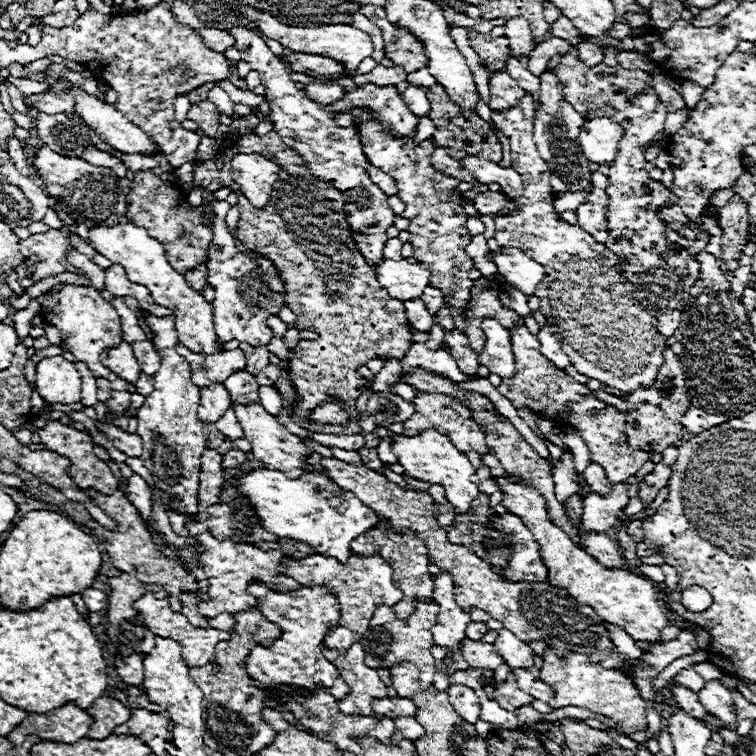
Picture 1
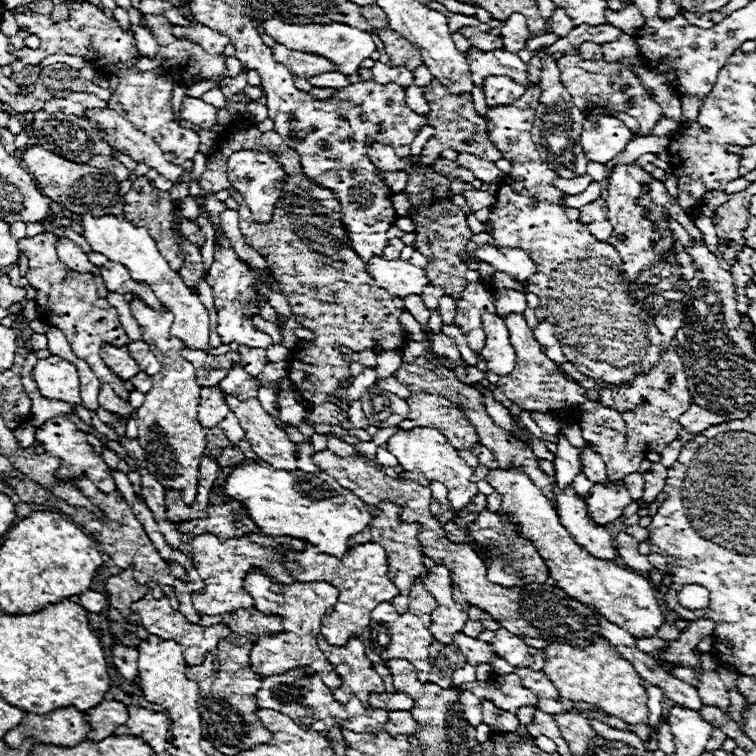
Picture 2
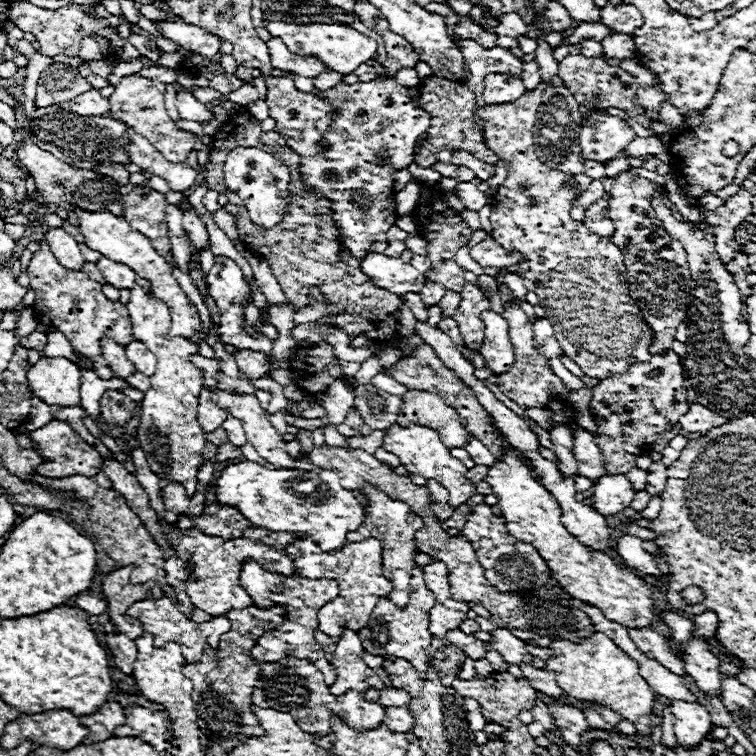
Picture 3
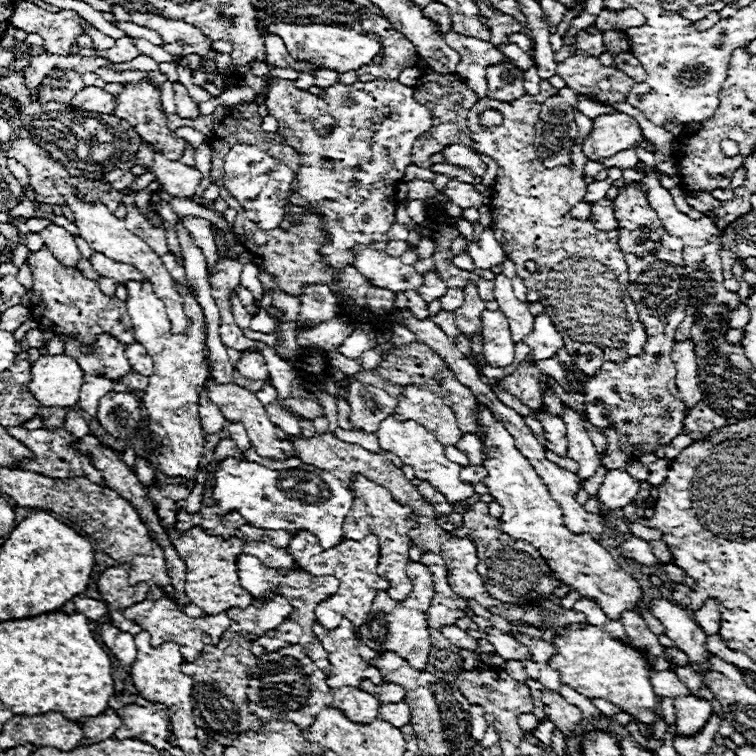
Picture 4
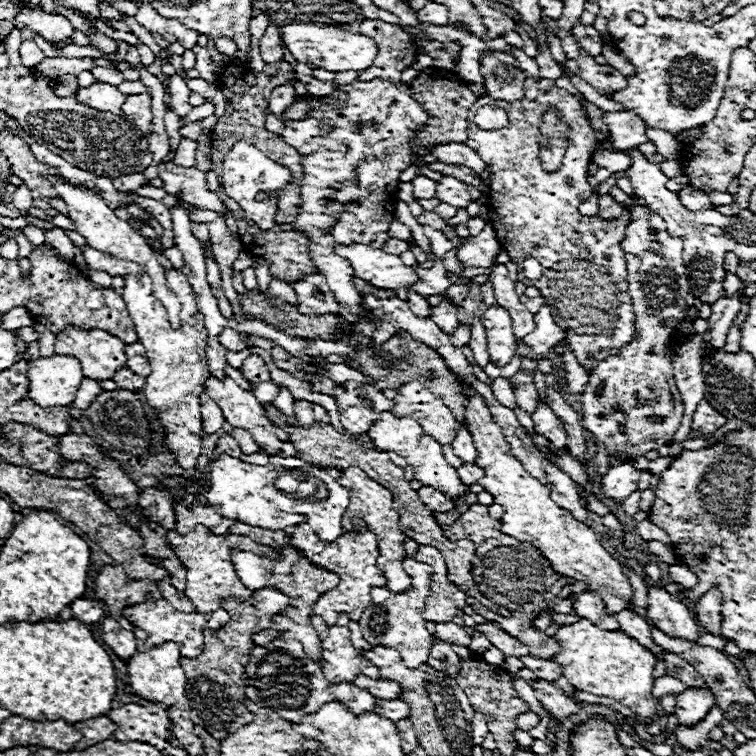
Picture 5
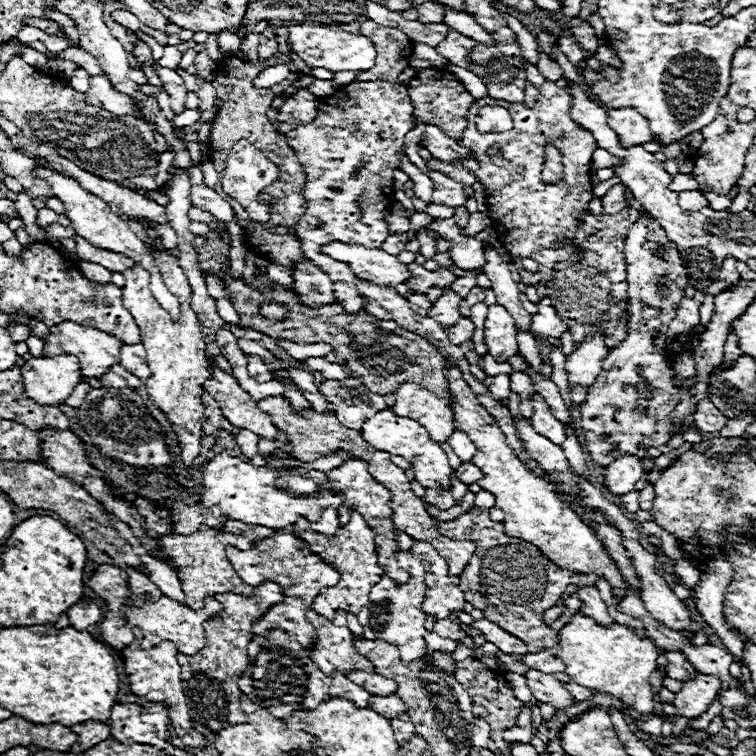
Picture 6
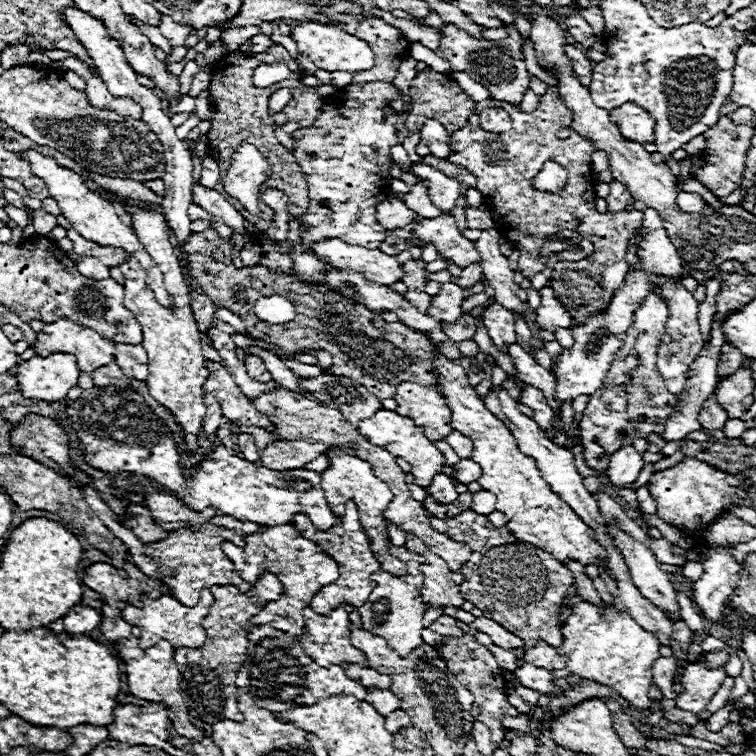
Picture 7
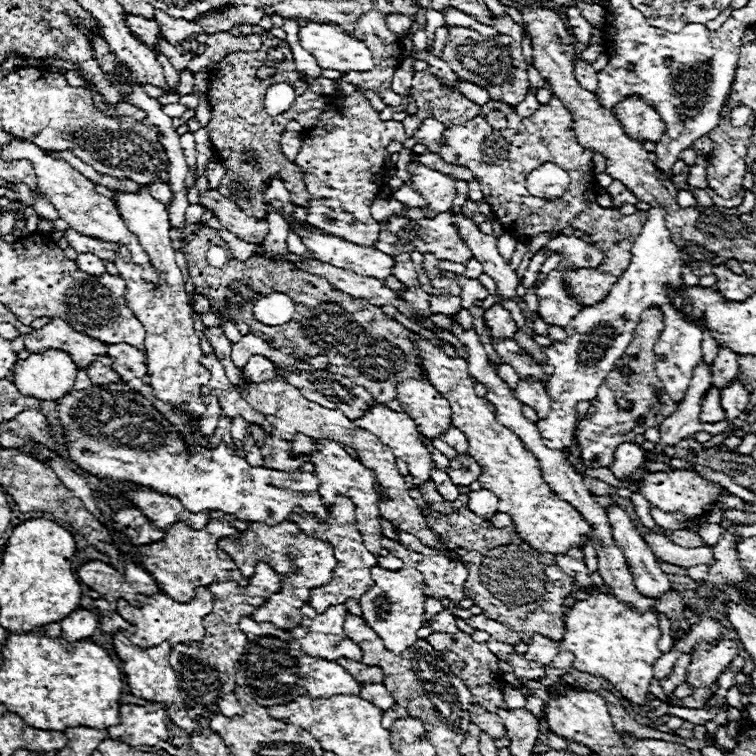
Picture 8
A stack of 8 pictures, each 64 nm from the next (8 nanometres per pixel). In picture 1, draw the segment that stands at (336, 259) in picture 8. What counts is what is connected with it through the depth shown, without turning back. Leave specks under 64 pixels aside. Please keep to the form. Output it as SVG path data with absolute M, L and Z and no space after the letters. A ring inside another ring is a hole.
M380 260L374 266L374 272L380 286L386 288L392 298L402 302L420 298L424 288L430 284L430 270L420 264L410 264L408 260Z

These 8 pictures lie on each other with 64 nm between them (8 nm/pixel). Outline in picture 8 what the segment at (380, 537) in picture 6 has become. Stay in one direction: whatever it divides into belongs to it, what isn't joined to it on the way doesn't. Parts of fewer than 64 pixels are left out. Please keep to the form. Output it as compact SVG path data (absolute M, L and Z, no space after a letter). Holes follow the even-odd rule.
M298 432L292 440L292 452L294 452L294 456L304 454L308 458L308 462L314 464L312 474L316 474L320 480L318 488L320 488L320 496L324 496L324 504L326 504L326 500L334 500L338 494L352 498L352 502L356 506L358 532L362 534L366 548L378 558L378 566L384 566L388 570L400 570L402 560L394 558L388 550L384 550L380 546L380 538L378 538L382 534L380 514L378 514L378 500L380 498L378 498L378 492L374 490L374 474L370 470L366 470L360 464L360 460L352 458L338 442L332 442L332 440L316 440L316 438L310 438L310 436L304 436Z

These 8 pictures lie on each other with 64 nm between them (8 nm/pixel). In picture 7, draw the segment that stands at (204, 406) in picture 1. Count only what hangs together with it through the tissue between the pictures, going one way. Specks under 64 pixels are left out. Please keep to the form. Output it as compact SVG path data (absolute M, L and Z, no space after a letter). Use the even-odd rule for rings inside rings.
M204 394L204 404L206 404L206 416L202 420L202 432L204 434L214 434L224 420L222 408L212 394Z

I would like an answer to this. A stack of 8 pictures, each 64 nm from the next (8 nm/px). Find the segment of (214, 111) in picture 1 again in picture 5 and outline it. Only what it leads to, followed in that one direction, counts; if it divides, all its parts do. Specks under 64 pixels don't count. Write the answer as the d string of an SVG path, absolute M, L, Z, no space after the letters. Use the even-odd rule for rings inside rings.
M178 74L166 76L166 80L168 80L170 92L172 92L172 110L174 110L178 116L186 116L186 114L192 110L192 106L188 104L188 94L190 94L190 90L188 90L186 82L184 82Z

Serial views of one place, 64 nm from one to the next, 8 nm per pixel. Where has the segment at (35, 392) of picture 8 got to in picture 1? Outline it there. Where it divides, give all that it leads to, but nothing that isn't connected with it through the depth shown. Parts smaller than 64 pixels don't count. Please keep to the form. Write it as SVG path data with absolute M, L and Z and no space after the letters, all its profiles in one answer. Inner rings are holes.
M64 356L44 358L36 364L36 392L46 402L76 404L80 402L82 376Z

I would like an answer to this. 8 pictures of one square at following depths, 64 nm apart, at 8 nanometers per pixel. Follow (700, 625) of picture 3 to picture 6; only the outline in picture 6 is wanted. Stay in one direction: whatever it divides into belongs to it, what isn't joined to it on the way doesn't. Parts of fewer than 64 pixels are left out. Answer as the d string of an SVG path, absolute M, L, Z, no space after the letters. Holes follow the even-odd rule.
M722 556L710 560L704 566L704 574L700 582L692 588L696 598L696 610L700 612L702 620L710 624L712 632L722 638L722 644L732 652L736 658L744 656L744 642L732 628L728 628L724 620L724 594L726 586L732 582L732 566Z

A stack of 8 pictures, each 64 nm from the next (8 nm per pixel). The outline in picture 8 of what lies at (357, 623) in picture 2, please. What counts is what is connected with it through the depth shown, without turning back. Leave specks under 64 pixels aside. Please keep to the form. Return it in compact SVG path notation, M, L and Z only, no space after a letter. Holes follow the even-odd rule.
M338 496L336 502L332 504L332 520L326 520L328 528L322 532L322 528L314 530L312 534L316 534L316 538L322 538L326 542L330 542L334 546L334 556L338 560L336 564L336 572L332 572L332 580L328 584L324 584L324 588L314 588L308 604L312 604L312 608L316 608L316 612L324 612L328 606L332 604L344 604L348 598L360 600L360 596L372 586L372 578L370 578L370 568L376 566L376 556L372 556L364 542L360 532L354 528L354 504L350 498L346 496Z

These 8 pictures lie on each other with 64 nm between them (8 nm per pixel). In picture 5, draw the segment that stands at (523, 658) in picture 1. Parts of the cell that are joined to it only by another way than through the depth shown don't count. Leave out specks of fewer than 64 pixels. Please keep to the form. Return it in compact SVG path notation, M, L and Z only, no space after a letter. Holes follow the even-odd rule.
M492 622L476 624L474 630L482 632L482 634L490 640L490 644L494 644L506 658L508 658L508 656L516 656L516 658L528 656L528 648L526 648L520 640L516 640L514 636L510 636L510 634L506 634L504 630L496 628Z

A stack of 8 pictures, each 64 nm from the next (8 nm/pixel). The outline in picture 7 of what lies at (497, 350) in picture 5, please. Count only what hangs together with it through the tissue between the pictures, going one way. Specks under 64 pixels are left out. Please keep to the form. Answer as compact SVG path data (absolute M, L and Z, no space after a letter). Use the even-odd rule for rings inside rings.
M494 302L486 308L484 312L484 326L488 328L488 336L492 342L504 350L508 344L516 342L516 332L514 332L514 318L508 308L502 304Z

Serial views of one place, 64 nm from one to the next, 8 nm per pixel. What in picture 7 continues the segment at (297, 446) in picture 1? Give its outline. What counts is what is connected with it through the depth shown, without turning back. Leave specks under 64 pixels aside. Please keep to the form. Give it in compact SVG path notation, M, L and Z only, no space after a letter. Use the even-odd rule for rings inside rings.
M204 360L204 366L210 370L204 392L210 392L212 396L218 398L218 402L222 406L222 414L230 422L240 422L244 426L260 426L260 428L270 426L268 418L262 412L258 412L250 404L250 400L238 390L232 376L226 372L226 368L222 364L218 364L214 360Z

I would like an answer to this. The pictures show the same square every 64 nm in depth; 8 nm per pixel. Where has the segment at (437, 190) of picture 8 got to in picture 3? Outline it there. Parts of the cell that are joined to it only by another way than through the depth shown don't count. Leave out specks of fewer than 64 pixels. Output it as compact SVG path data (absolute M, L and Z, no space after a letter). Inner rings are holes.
M458 182L458 186L452 192L462 200L464 208L478 212L482 206L488 204L488 196L484 196L484 192L480 192L472 182Z

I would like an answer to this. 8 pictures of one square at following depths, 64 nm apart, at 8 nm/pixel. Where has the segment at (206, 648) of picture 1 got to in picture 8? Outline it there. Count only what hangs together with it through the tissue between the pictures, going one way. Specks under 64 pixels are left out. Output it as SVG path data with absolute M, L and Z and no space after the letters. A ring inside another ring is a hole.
M198 586L194 590L194 600L190 600L190 602L178 602L178 600L174 600L162 592L158 592L154 596L140 594L138 602L142 604L140 608L132 608L132 606L126 608L124 620L128 620L132 626L136 626L136 632L130 636L132 644L136 644L140 648L150 648L150 646L162 644L162 642L170 642L172 646L180 644L180 642L188 642L188 640L200 642L204 638L202 618L212 612L214 596L208 588Z

